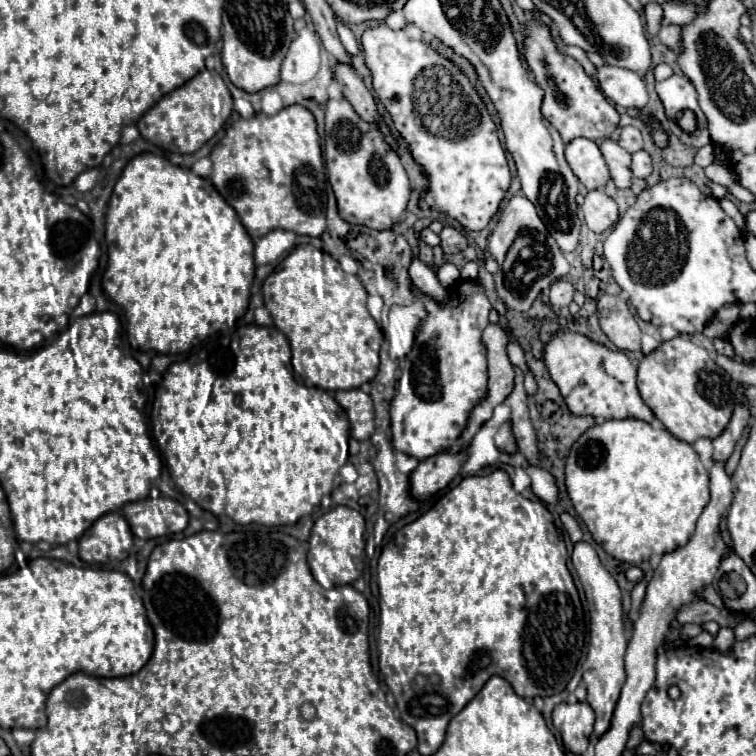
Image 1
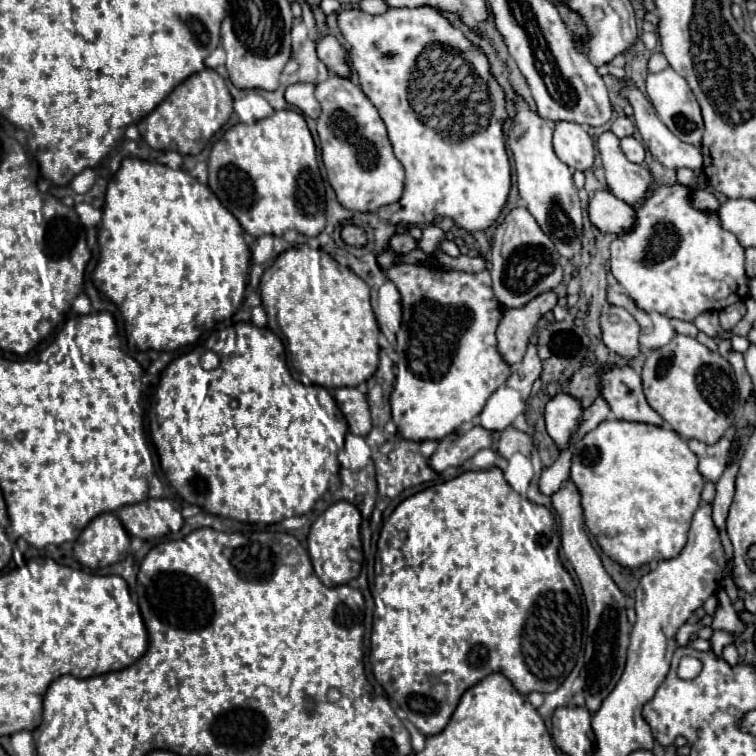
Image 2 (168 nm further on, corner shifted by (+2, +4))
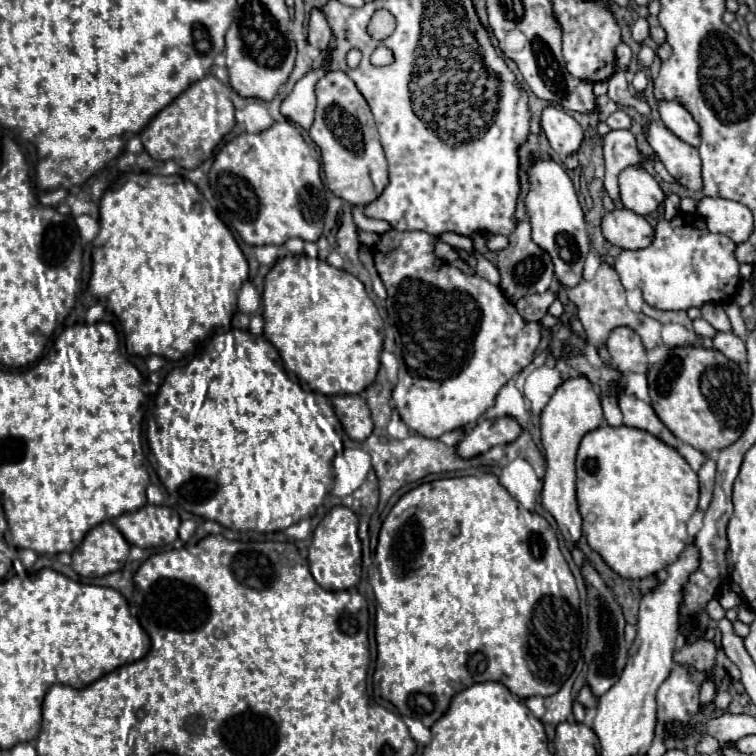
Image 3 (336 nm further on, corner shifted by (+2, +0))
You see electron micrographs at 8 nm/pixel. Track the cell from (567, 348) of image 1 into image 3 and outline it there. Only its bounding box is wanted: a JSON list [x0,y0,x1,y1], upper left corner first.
[619,394,679,448]

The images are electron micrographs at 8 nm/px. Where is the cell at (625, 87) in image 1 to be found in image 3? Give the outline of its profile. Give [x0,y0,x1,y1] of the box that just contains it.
[643,122,701,190]

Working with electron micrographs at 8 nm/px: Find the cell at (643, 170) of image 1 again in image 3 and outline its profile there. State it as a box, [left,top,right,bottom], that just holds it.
[603,130,641,192]

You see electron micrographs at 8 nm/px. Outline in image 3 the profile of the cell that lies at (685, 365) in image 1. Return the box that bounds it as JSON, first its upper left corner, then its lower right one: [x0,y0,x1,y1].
[649,348,751,454]

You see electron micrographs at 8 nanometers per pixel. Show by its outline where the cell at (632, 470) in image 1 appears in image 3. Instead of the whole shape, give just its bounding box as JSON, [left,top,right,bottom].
[577,426,699,578]

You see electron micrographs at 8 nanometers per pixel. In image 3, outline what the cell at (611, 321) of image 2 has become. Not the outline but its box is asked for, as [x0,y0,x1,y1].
[607,326,647,372]

